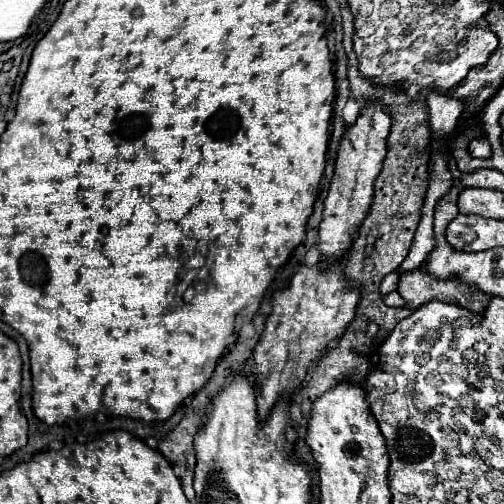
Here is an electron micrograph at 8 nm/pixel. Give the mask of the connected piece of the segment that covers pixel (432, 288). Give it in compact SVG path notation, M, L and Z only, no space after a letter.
M425 264L419 270L401 276L397 292L407 302L407 308L417 310L425 302L451 302L461 308L471 310L477 316L483 316L491 298L477 294L477 290L469 290L469 286L461 286L461 282L441 282L425 272Z

